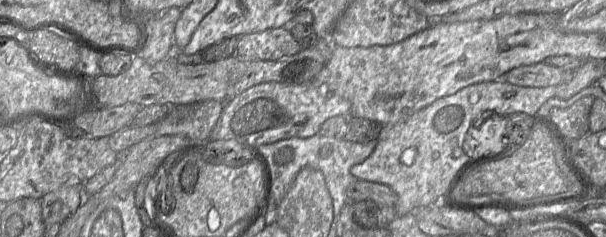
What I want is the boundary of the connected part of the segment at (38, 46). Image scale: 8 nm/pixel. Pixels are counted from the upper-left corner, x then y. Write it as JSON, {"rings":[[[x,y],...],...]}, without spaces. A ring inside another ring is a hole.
{"rings":[[[52,30],[33,32],[28,45],[40,59],[63,68],[76,67],[79,61],[80,47]]]}

